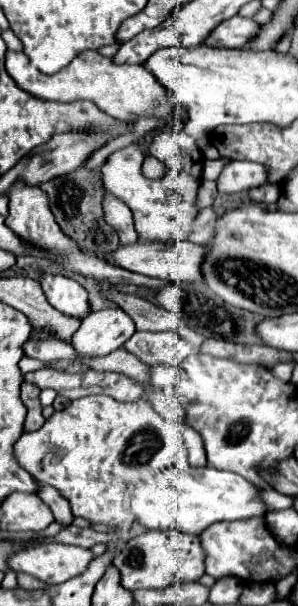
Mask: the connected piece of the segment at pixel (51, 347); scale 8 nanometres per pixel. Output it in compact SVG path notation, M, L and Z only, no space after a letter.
M28 340L26 346L26 356L28 358L36 358L36 360L42 360L42 362L48 362L48 360L60 360L60 358L72 358L72 360L78 360L76 354L72 354L72 348L68 342L42 342L42 340Z

